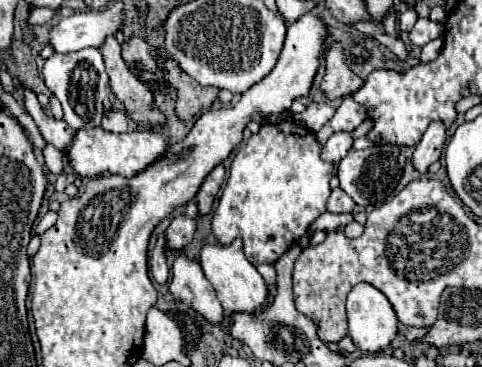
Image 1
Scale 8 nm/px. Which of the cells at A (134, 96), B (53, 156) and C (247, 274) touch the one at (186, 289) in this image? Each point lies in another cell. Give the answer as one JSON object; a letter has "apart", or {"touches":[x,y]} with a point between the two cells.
{"A":"apart","B":"apart","C":{"touches":[211,285]}}

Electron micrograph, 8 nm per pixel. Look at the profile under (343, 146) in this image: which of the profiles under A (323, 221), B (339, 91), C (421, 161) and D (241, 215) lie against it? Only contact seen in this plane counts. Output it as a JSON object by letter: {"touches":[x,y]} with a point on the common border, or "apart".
{"A":"apart","B":"apart","C":"apart","D":{"touches":[325,160]}}

